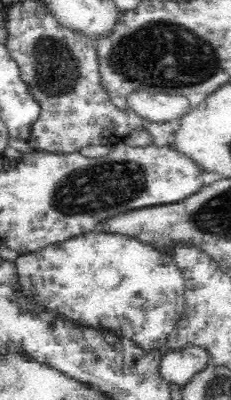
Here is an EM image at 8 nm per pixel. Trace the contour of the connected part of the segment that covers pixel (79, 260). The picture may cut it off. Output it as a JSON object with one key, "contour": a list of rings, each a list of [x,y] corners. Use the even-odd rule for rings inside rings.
{"contour":[[[89,230],[88,233],[73,235],[65,241],[45,245],[35,252],[21,254],[16,263],[26,293],[33,293],[34,300],[41,305],[58,310],[58,313],[66,313],[73,322],[81,322],[83,326],[107,327],[115,334],[131,338],[139,347],[151,351],[166,345],[181,319],[185,305],[183,272],[175,266],[169,251],[159,251],[157,247],[139,237]]]}

